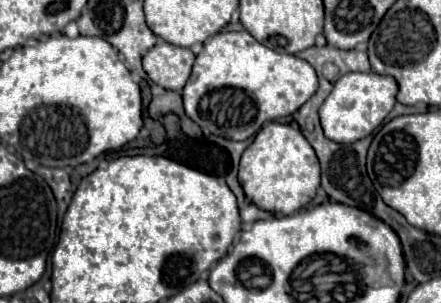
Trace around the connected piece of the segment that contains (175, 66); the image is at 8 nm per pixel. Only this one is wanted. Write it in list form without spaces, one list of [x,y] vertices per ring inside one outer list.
[[[160,42],[152,50],[148,50],[148,54],[142,58],[142,64],[152,82],[160,84],[166,90],[182,92],[190,76],[194,58],[194,52],[188,48]]]

